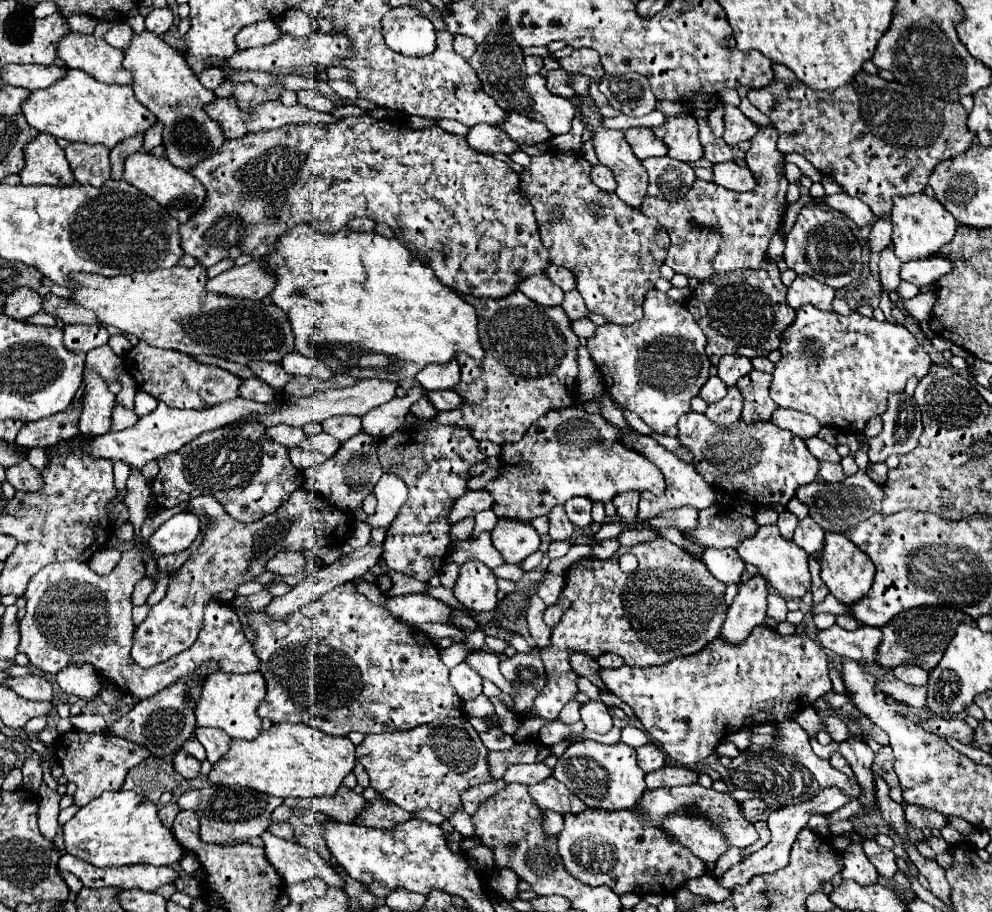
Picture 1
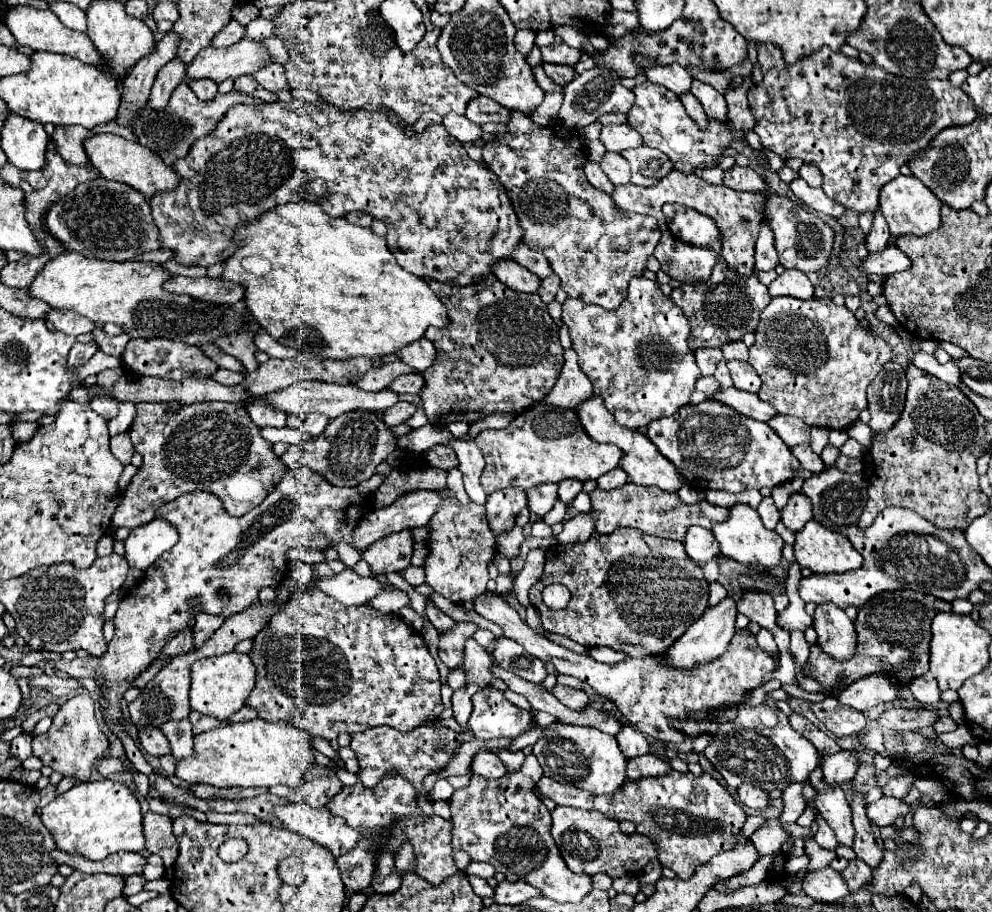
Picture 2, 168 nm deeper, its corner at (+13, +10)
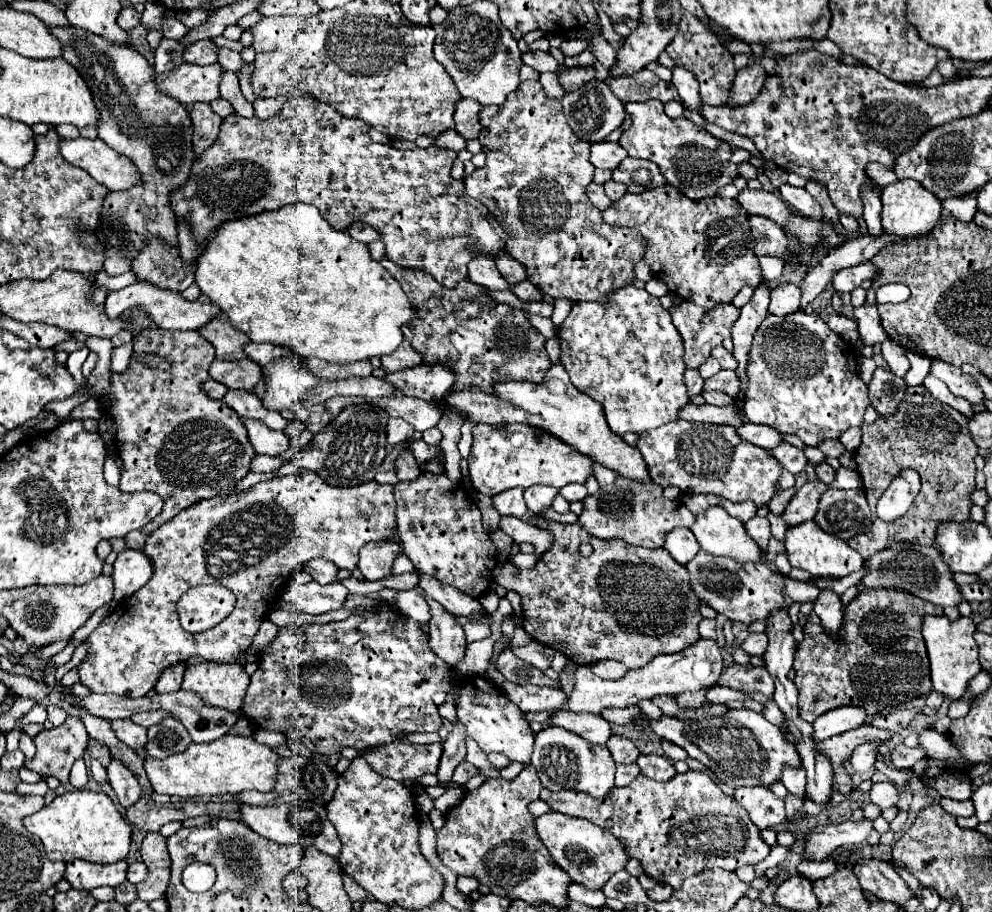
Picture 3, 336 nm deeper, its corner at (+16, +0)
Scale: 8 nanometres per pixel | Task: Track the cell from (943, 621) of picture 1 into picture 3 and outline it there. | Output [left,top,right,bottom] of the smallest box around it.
[794,589,942,723]

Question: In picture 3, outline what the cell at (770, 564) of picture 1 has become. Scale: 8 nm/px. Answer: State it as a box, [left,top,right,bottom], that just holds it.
[690,505,760,563]

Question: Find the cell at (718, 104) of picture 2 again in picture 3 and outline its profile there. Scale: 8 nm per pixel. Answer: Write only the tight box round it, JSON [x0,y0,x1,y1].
[672,65,702,111]

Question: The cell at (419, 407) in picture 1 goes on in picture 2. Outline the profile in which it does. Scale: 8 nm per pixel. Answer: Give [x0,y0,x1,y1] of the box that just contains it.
[385,401,417,427]

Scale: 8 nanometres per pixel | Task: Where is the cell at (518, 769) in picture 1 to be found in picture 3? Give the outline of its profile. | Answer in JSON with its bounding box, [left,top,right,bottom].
[452,761,476,785]

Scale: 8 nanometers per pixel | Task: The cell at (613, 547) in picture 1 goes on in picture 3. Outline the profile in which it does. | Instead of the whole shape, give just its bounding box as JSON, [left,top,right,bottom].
[578,477,694,547]

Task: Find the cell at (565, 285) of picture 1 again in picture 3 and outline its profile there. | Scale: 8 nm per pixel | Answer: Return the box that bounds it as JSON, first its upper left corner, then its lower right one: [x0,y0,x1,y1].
[494,251,526,283]

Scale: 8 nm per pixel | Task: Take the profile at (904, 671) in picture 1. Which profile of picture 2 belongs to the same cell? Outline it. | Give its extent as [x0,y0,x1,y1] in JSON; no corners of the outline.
[839,673,899,711]

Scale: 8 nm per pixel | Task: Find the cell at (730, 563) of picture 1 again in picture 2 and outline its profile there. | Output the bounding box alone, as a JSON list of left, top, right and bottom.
[683,527,719,565]

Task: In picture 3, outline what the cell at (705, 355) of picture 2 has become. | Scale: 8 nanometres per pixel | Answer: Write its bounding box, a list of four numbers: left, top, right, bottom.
[684,369,704,397]

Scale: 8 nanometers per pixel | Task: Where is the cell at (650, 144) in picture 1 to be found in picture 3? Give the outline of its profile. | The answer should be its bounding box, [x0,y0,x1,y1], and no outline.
[590,141,628,169]

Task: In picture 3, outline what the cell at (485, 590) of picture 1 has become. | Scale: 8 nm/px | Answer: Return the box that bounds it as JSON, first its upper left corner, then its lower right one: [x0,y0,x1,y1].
[394,473,496,597]

